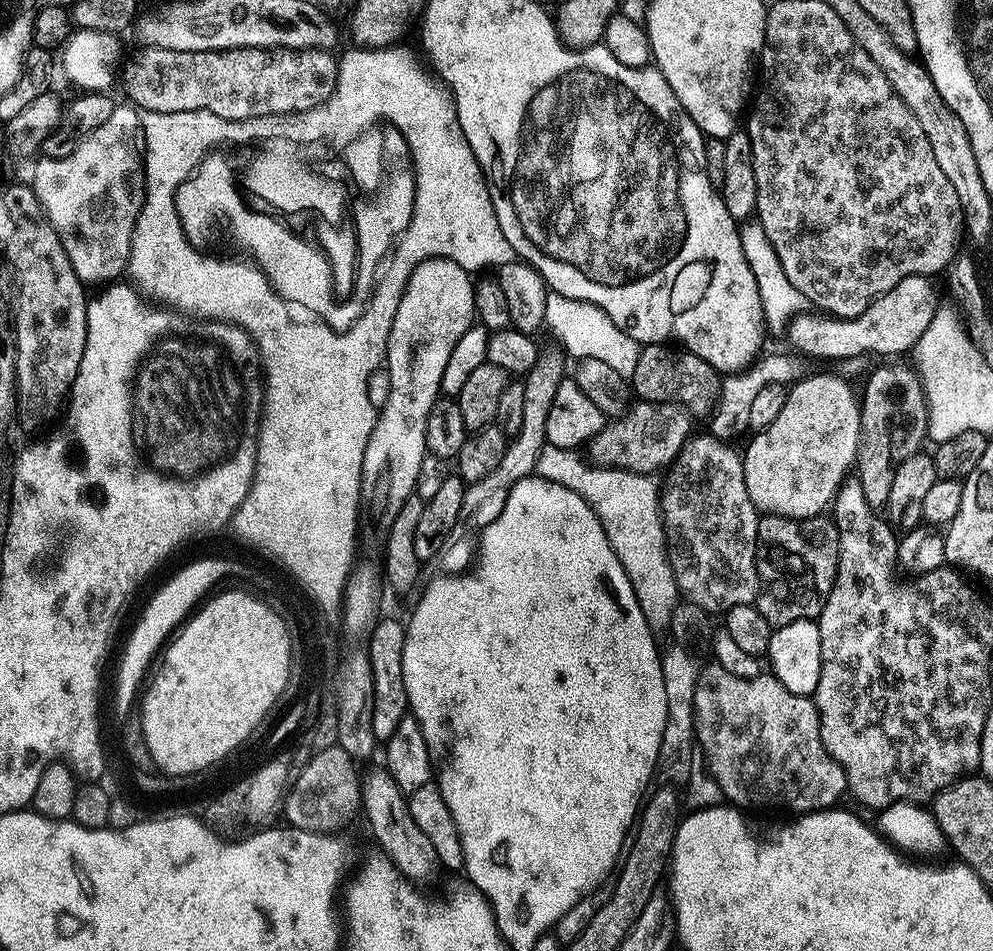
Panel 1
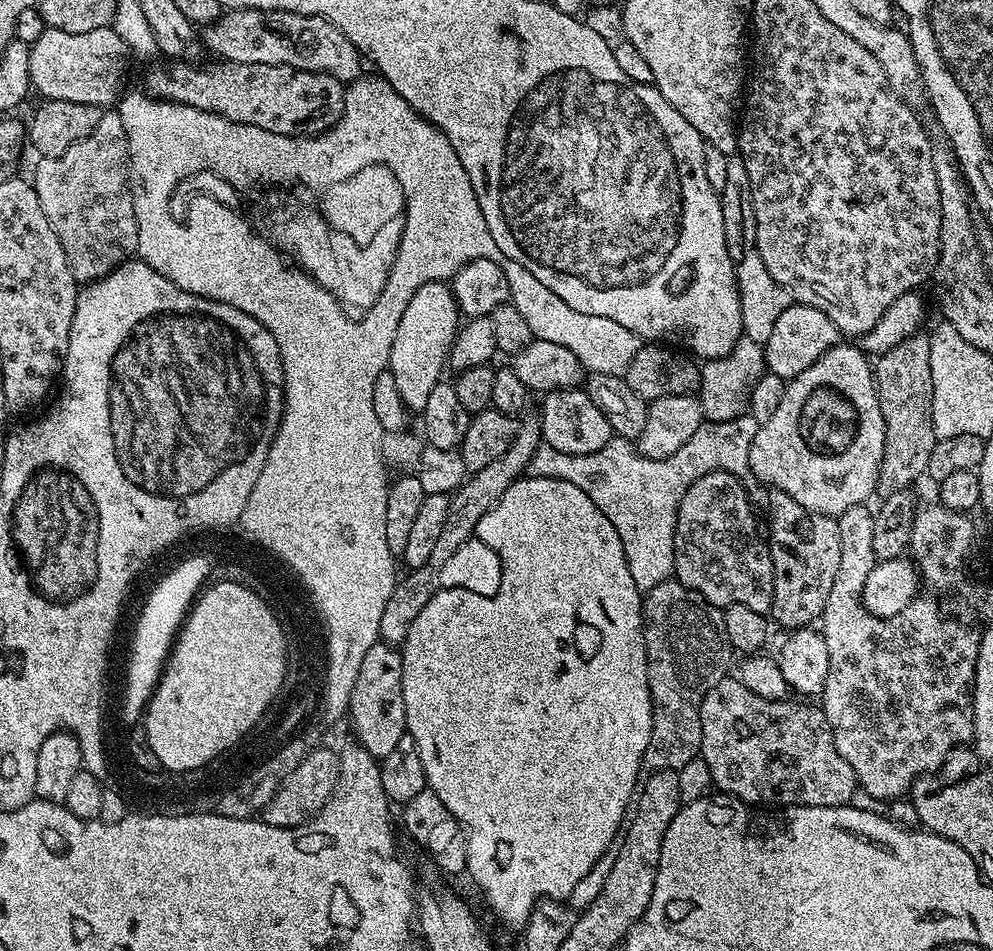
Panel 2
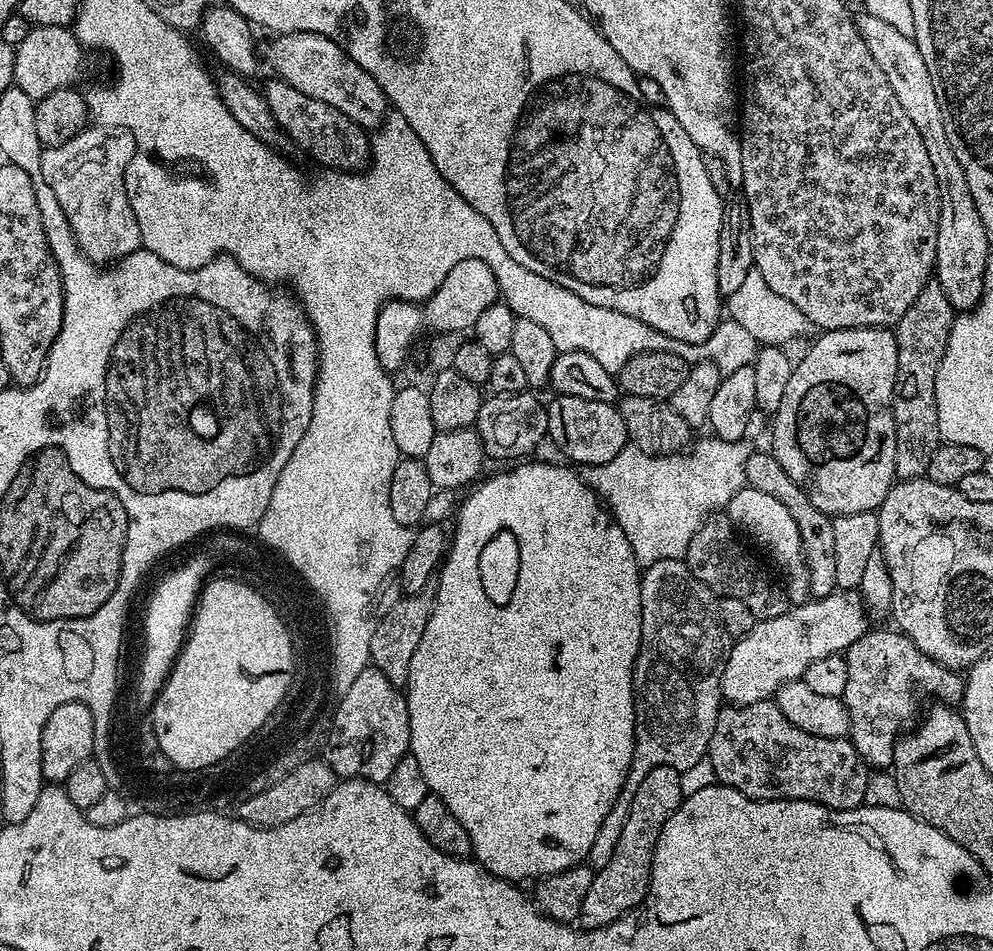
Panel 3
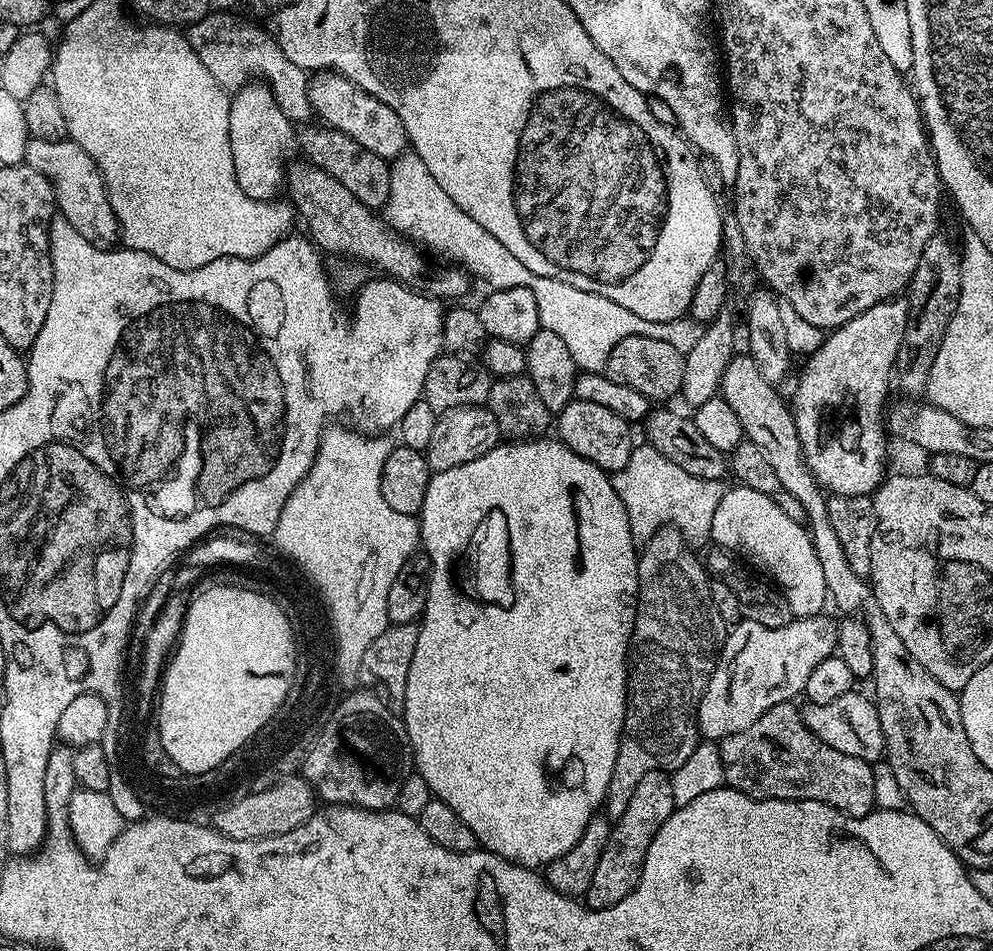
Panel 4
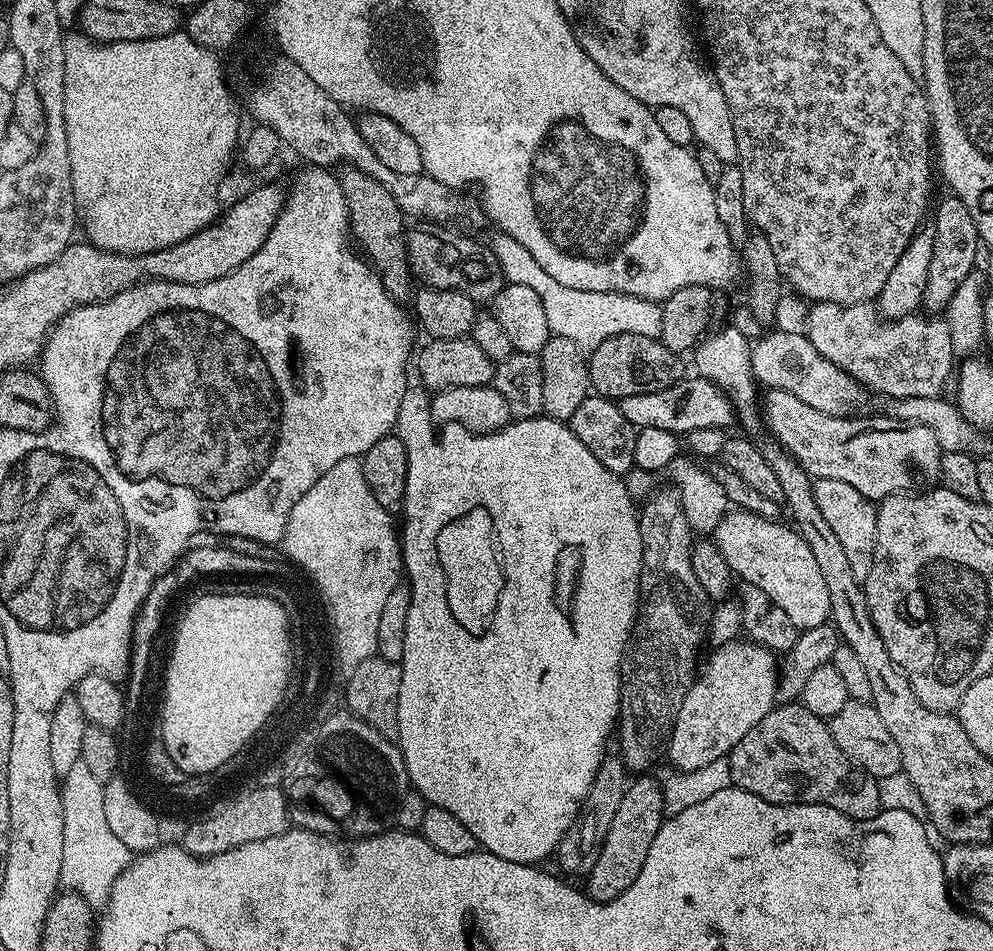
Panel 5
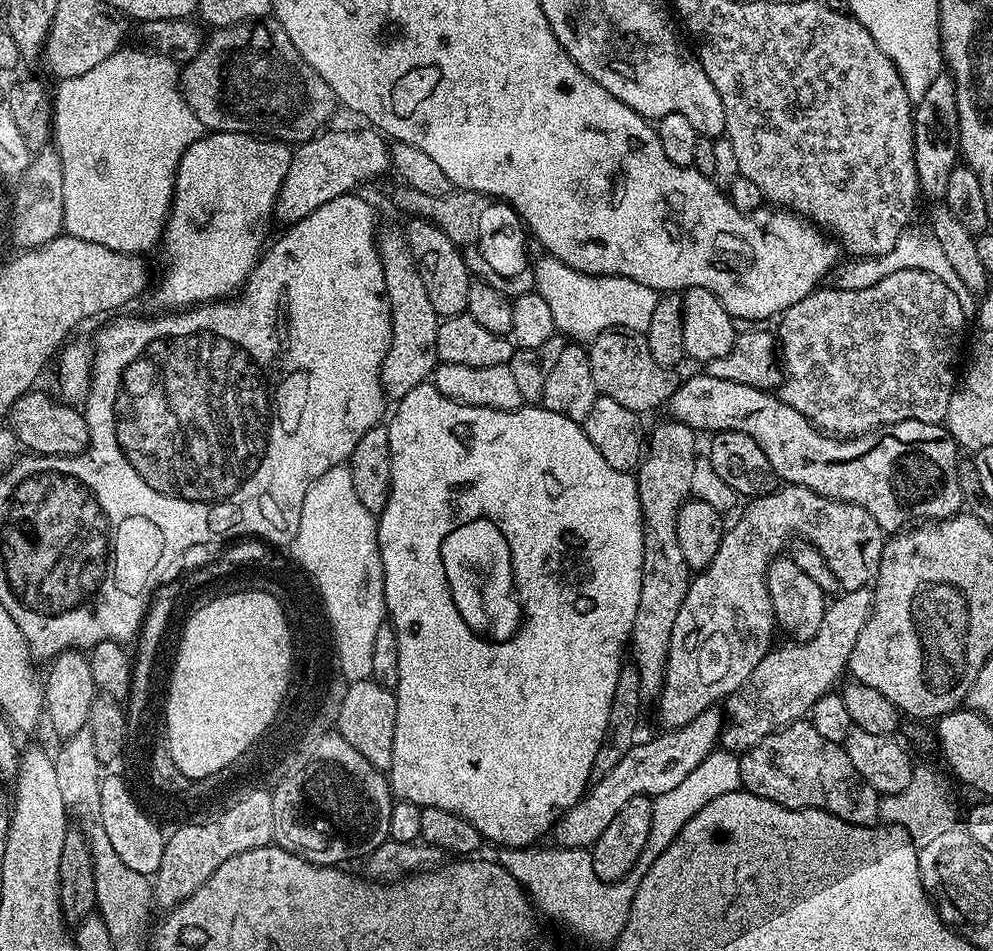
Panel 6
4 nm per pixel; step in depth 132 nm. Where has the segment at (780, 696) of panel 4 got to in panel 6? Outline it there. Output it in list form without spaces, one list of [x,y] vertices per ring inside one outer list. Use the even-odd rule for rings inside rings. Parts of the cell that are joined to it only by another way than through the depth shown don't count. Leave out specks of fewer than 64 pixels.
[[[715,707],[707,708],[694,722],[690,722],[681,728],[661,731],[661,736],[657,740],[637,742],[610,770],[610,774],[599,777],[584,793],[583,798],[576,803],[573,808],[568,809],[557,819],[554,825],[556,832],[555,843],[561,848],[587,848],[602,838],[602,830],[610,826],[610,821],[614,819],[614,814],[630,802],[630,798],[635,796],[647,796],[655,798],[666,794],[666,790],[671,790],[690,774],[690,770],[698,767],[698,762],[702,762],[711,752],[717,751],[720,742],[720,729],[722,727],[722,716],[716,713]]]

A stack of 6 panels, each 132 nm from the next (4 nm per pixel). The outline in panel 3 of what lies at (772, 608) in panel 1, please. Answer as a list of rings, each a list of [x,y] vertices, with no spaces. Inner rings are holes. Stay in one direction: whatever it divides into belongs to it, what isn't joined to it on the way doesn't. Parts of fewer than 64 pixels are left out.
[[[749,451],[746,458],[746,481],[751,487],[762,490],[762,494],[770,494],[774,498],[778,498],[778,502],[782,502],[782,506],[786,506],[786,510],[790,510],[790,518],[794,518],[794,522],[798,525],[798,534],[802,540],[804,564],[808,568],[809,593],[813,597],[819,598],[829,596],[831,592],[837,591],[832,517],[827,516],[822,510],[818,510],[818,506],[814,506],[814,502],[810,502],[810,498],[798,486],[798,482],[794,482],[794,478],[790,478],[790,474],[786,474],[786,470],[782,470],[778,458],[773,456],[771,451]]]

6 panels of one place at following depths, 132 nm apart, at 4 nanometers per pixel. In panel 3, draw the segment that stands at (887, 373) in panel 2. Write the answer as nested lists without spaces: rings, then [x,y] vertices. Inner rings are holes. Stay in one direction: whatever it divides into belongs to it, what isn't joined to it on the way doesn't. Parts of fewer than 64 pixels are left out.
[[[929,282],[922,294],[914,298],[914,306],[910,306],[894,326],[898,358],[892,417],[896,423],[894,470],[897,481],[927,477],[930,458],[934,458],[934,450],[942,442],[938,430],[936,371],[946,350],[953,319],[954,313],[946,302],[946,294],[942,294],[939,284]]]

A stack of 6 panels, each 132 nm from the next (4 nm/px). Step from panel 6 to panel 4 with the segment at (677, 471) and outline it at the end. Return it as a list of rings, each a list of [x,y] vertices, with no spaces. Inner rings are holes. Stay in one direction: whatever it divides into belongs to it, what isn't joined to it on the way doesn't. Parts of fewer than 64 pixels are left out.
[[[671,526],[659,528],[652,537],[643,545],[638,556],[636,569],[638,570],[638,586],[640,591],[636,593],[636,621],[632,627],[632,639],[628,642],[628,701],[624,707],[624,731],[620,733],[620,745],[618,746],[618,758],[614,762],[614,774],[610,774],[610,786],[608,795],[604,798],[602,805],[609,821],[614,822],[622,818],[622,810],[630,802],[638,782],[642,782],[642,774],[646,774],[655,768],[661,770],[675,769],[677,764],[686,762],[690,754],[694,754],[696,745],[701,743],[702,737],[699,728],[696,727],[696,711],[700,705],[702,694],[712,677],[712,671],[716,669],[716,657],[719,656],[721,647],[726,635],[726,625],[723,618],[718,614],[718,609],[714,607],[714,598],[710,598],[710,576],[706,571],[702,560],[696,556],[689,544],[684,541],[684,536],[676,528]]]

